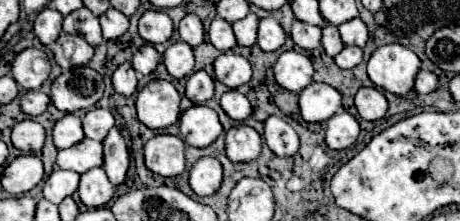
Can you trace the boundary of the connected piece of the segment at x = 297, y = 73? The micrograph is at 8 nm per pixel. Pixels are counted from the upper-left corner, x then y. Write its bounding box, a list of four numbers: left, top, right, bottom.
[272,50,314,94]

